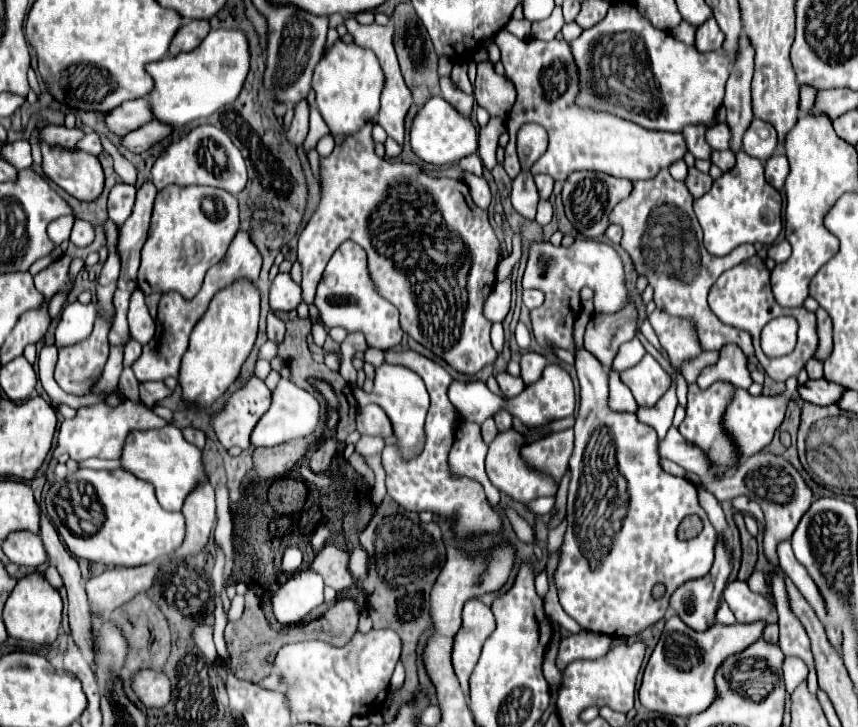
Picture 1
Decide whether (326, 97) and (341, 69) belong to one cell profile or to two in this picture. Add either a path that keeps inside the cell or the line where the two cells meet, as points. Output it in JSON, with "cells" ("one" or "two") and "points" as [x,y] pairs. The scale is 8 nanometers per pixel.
{"cells":"one","points":[[333,83]]}

